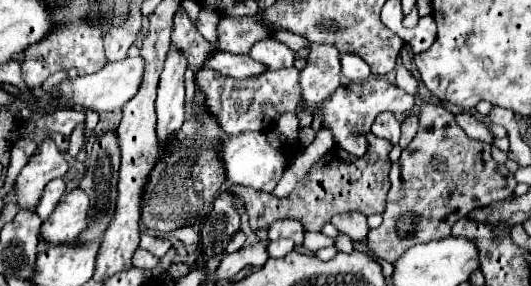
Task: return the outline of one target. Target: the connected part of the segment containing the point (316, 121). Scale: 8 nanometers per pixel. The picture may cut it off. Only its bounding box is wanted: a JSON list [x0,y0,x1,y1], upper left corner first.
[299,43,341,131]

